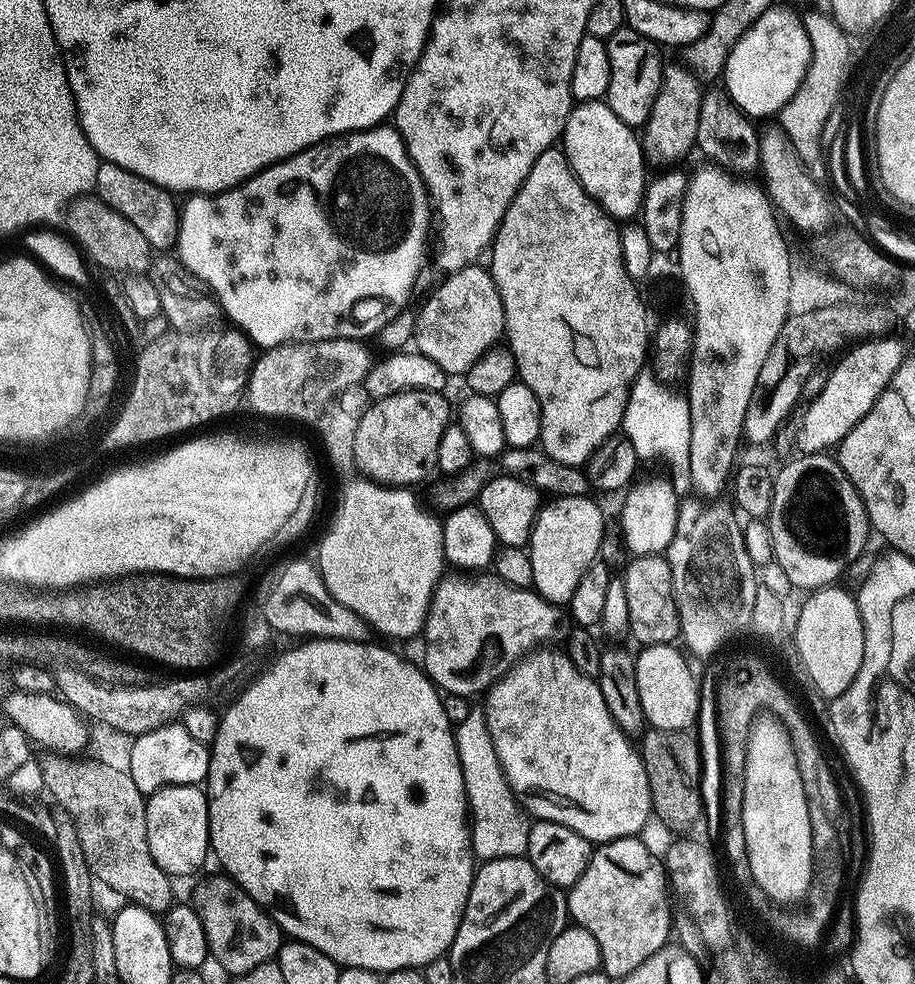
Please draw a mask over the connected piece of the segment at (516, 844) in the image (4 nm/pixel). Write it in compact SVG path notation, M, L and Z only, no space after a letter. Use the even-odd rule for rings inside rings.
M472 758L472 764L468 766L470 768L464 785L468 795L473 853L481 861L497 860L507 856L524 856L528 851L530 820L522 811L521 801L504 777L500 759Z

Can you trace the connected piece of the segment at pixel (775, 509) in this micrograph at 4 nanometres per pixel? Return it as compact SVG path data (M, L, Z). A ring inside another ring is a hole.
M800 454L796 458L780 469L775 469L772 477L772 501L766 523L772 539L773 557L778 566L786 570L786 578L790 578L793 589L819 590L835 585L839 581L836 579L847 573L854 558L862 554L870 539L870 525L866 506L858 490L854 490L850 478L846 478L842 466L835 458L828 454Z

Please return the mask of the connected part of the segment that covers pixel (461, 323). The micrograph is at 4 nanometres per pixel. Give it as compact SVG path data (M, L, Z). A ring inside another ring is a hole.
M473 266L463 268L457 272L445 275L444 280L429 296L424 306L416 312L416 331L414 333L415 351L421 352L426 358L438 362L442 370L449 377L463 377L482 358L482 354L497 347L505 335L504 311L502 310L502 298L498 294L498 286L494 282L491 271L487 267Z

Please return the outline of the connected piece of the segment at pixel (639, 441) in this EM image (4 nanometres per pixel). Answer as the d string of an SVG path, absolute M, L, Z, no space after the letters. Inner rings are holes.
M645 370L636 375L632 384L630 398L626 402L626 414L622 425L622 436L634 446L639 459L656 460L659 456L670 456L676 460L676 466L671 475L676 478L676 484L684 488L684 484L692 481L688 463L690 462L690 414L688 402L683 395L670 392L660 378L651 371Z

